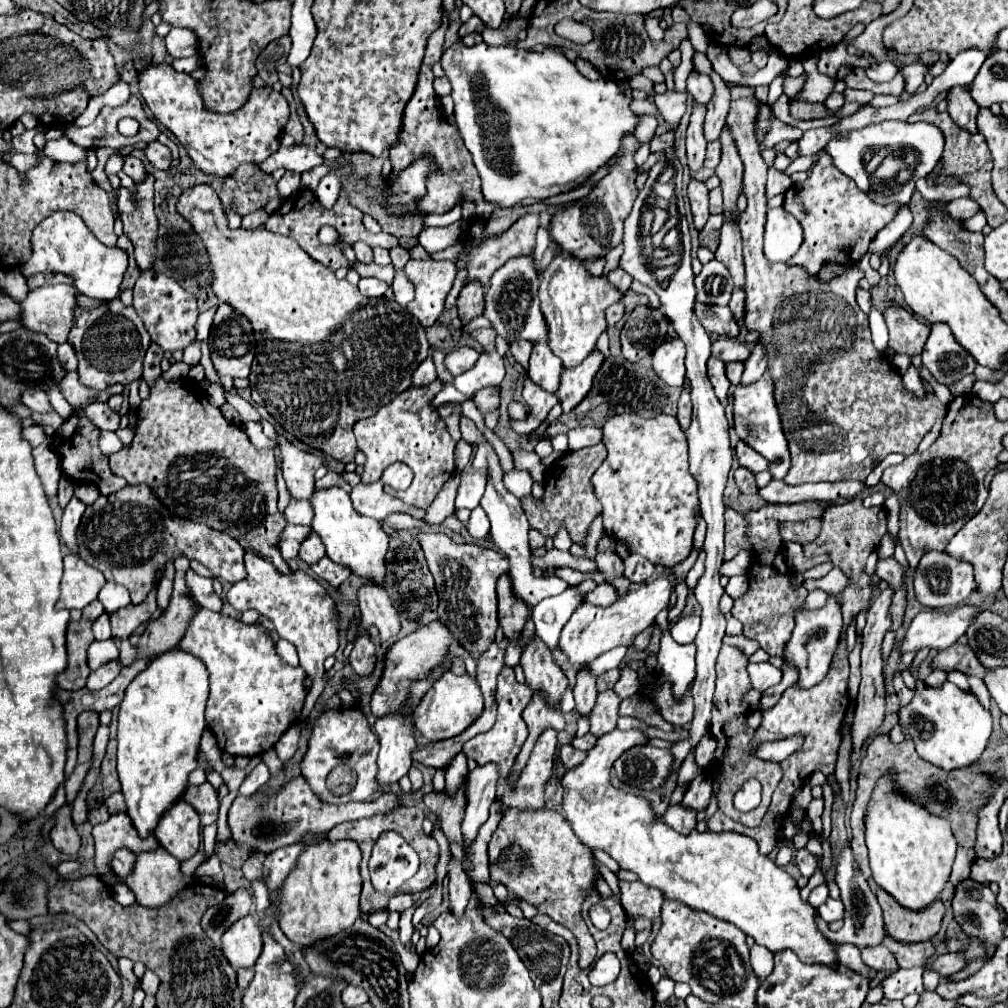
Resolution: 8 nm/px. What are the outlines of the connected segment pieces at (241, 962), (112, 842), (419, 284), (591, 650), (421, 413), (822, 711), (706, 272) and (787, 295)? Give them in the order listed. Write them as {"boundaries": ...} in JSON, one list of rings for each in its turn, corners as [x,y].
{"boundaries":[[[[252,916],[234,922],[222,936],[222,950],[232,968],[250,968],[262,952],[262,930]]],[[[126,812],[112,814],[106,822],[96,824],[92,834],[96,842],[96,866],[100,876],[104,876],[104,872],[110,872],[110,856],[112,852],[116,852],[116,848],[128,848],[138,854],[138,852],[156,850],[158,846],[158,840],[154,836],[140,840]]],[[[410,260],[406,264],[406,276],[416,286],[416,298],[408,304],[408,310],[420,320],[422,326],[432,326],[444,310],[444,300],[454,284],[456,266],[450,260]]],[[[664,570],[662,574],[658,574],[654,582],[642,584],[638,590],[630,590],[626,596],[618,598],[608,608],[580,604],[560,634],[560,648],[564,650],[572,664],[584,664],[616,646],[630,646],[634,638],[654,622],[656,614],[668,606],[674,588],[676,588],[674,572]]],[[[437,379],[429,386],[411,386],[400,393],[390,404],[380,408],[372,418],[360,420],[354,424],[354,436],[358,442],[358,450],[366,454],[366,464],[362,472],[362,482],[378,482],[382,478],[382,472],[394,464],[404,462],[412,468],[414,480],[408,490],[398,492],[390,486],[384,486],[386,492],[392,492],[394,496],[400,496],[410,506],[416,508],[428,508],[436,494],[440,492],[442,484],[452,476],[454,472],[454,446],[456,442],[446,430],[444,420],[436,412],[436,408],[430,405],[430,400],[443,388],[442,382]]],[[[842,640],[836,648],[836,654],[834,654],[834,660],[832,660],[832,666],[830,666],[830,672],[826,674],[826,678],[804,690],[800,688],[798,684],[792,684],[780,698],[780,702],[770,708],[770,710],[764,710],[764,716],[762,716],[762,726],[756,730],[756,736],[754,736],[754,748],[764,742],[764,740],[778,740],[778,738],[788,738],[792,734],[804,734],[806,740],[802,744],[802,748],[798,752],[794,752],[790,758],[786,758],[782,762],[782,768],[784,768],[784,776],[772,796],[772,804],[762,820],[762,824],[758,828],[744,828],[742,824],[736,824],[734,820],[726,818],[722,812],[716,812],[710,820],[708,820],[708,828],[712,832],[740,832],[740,834],[746,834],[750,838],[754,838],[760,846],[760,852],[762,854],[770,854],[772,848],[778,844],[778,832],[782,828],[782,822],[790,810],[790,804],[792,804],[792,798],[794,798],[794,792],[798,788],[804,786],[806,778],[814,772],[814,770],[822,770],[826,776],[832,776],[834,774],[834,768],[836,768],[836,756],[838,756],[838,746],[842,742],[842,722],[844,722],[844,714],[846,714],[846,708],[848,708],[848,646],[846,642]]],[[[710,260],[704,264],[702,272],[696,276],[696,292],[698,292],[698,302],[702,304],[716,304],[716,306],[726,306],[730,302],[734,290],[732,276],[728,268],[720,260]]],[[[754,96],[738,98],[738,100],[732,100],[730,112],[726,116],[726,126],[730,128],[730,132],[732,132],[734,140],[736,140],[740,158],[744,162],[744,188],[742,188],[742,192],[748,198],[748,208],[746,208],[746,212],[740,214],[740,230],[742,230],[742,238],[744,238],[744,264],[746,264],[746,316],[744,316],[744,324],[748,326],[748,330],[760,332],[760,340],[758,342],[764,342],[766,348],[768,348],[768,352],[770,352],[768,368],[772,372],[772,378],[776,380],[776,392],[774,392],[774,396],[776,396],[776,404],[778,404],[778,410],[780,410],[780,416],[782,416],[784,434],[788,438],[790,456],[792,456],[792,466],[790,466],[788,474],[784,476],[784,482],[790,484],[790,486],[804,484],[804,482],[838,482],[838,480],[846,478],[846,456],[888,456],[892,452],[902,452],[906,456],[914,454],[916,448],[918,448],[918,444],[922,442],[922,438],[934,426],[934,422],[938,418],[944,418],[946,406],[932,392],[928,392],[924,398],[916,398],[910,392],[906,392],[906,388],[902,384],[900,372],[896,372],[896,368],[886,360],[886,354],[882,354],[882,352],[878,352],[874,348],[872,338],[870,338],[870,328],[868,328],[868,316],[856,304],[856,288],[858,288],[858,282],[864,278],[864,272],[858,266],[850,266],[842,276],[834,278],[828,284],[822,284],[816,276],[808,276],[804,272],[804,268],[786,266],[786,264],[772,264],[772,262],[766,260],[764,250],[762,250],[762,242],[764,242],[764,222],[766,222],[766,208],[768,208],[768,198],[764,194],[768,166],[766,166],[766,162],[764,162],[762,154],[760,154],[760,142],[756,140],[756,116],[760,112],[760,106],[762,106],[762,102],[756,100]]]]}

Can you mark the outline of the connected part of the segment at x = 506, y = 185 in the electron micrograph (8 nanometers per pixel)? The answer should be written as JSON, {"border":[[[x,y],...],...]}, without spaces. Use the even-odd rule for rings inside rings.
{"border":[[[456,42],[452,48],[448,48],[442,54],[442,68],[446,72],[446,76],[452,82],[452,98],[454,98],[454,118],[456,118],[456,128],[468,148],[468,152],[472,154],[474,166],[478,170],[478,176],[482,180],[482,196],[486,202],[496,204],[500,208],[508,208],[518,204],[524,198],[534,198],[534,200],[546,200],[550,196],[556,194],[564,194],[574,190],[576,186],[584,184],[594,172],[598,172],[598,168],[606,166],[614,156],[618,156],[620,146],[622,146],[622,138],[626,134],[634,134],[636,126],[638,126],[638,114],[630,110],[630,98],[626,94],[622,94],[622,90],[618,88],[618,84],[614,84],[612,80],[606,78],[598,78],[598,80],[588,80],[584,78],[574,62],[570,62],[564,54],[556,52],[556,50],[544,50],[544,52],[532,52],[532,50],[522,50],[522,48],[514,48],[514,46],[488,46],[488,44],[476,44],[472,48],[466,48],[462,42]]]}

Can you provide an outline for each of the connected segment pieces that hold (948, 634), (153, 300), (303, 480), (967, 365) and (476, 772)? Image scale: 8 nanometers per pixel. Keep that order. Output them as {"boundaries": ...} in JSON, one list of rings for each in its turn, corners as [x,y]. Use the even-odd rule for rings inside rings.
{"boundaries":[[[[958,606],[954,610],[926,610],[920,612],[902,642],[902,652],[910,650],[944,650],[966,634],[972,620],[982,612],[978,606]]],[[[154,270],[142,272],[140,278],[134,284],[134,304],[138,316],[144,320],[152,342],[156,342],[162,350],[174,352],[174,350],[184,350],[188,344],[196,340],[196,318],[198,318],[198,306],[196,306],[196,296],[186,292],[176,280],[158,274]]],[[[278,436],[278,448],[284,456],[282,472],[288,492],[298,500],[308,500],[314,492],[314,472],[324,464],[324,458],[298,450],[284,436]]],[[[932,324],[928,342],[922,352],[922,364],[932,372],[932,376],[940,384],[946,386],[962,380],[966,374],[972,374],[976,368],[972,356],[968,356],[968,352],[964,352],[956,344],[946,324]],[[946,364],[952,364],[954,370],[946,370]]],[[[486,764],[486,768],[474,768],[466,780],[466,814],[462,820],[462,836],[464,836],[464,852],[468,854],[472,842],[478,836],[480,826],[488,820],[488,812],[492,802],[496,800],[496,784],[498,772],[494,764]]]]}

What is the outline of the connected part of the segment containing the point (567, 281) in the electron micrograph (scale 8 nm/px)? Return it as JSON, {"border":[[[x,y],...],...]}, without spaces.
{"border":[[[556,256],[542,274],[540,282],[540,310],[548,326],[550,350],[562,360],[564,368],[582,364],[594,352],[600,334],[606,330],[606,308],[622,300],[620,292],[608,284],[608,278],[590,278],[584,262],[576,258]]]}

